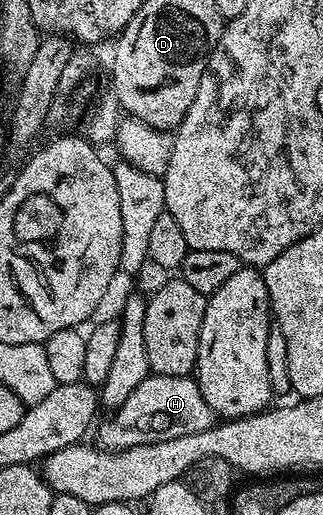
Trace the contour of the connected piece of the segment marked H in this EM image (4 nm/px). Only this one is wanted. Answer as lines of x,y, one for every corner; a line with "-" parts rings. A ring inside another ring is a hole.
149,375
103,425
100,423
98,447
108,452
124,452
133,446
145,446
165,442
169,438
181,438
185,434
197,434
212,427
217,417
205,402
198,383
185,376

